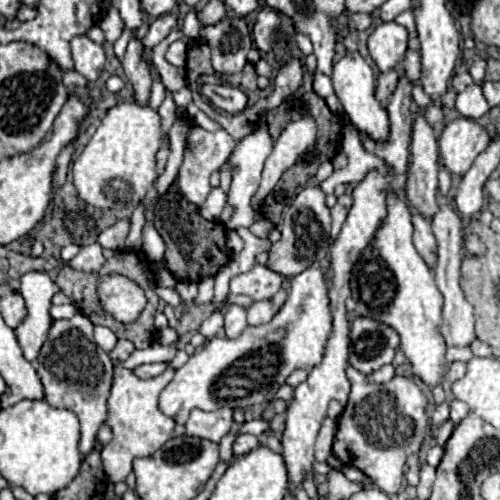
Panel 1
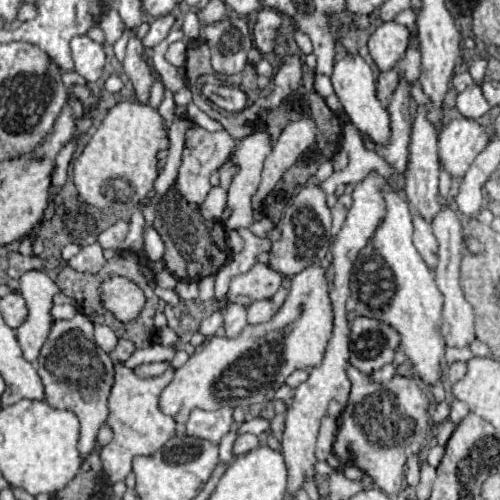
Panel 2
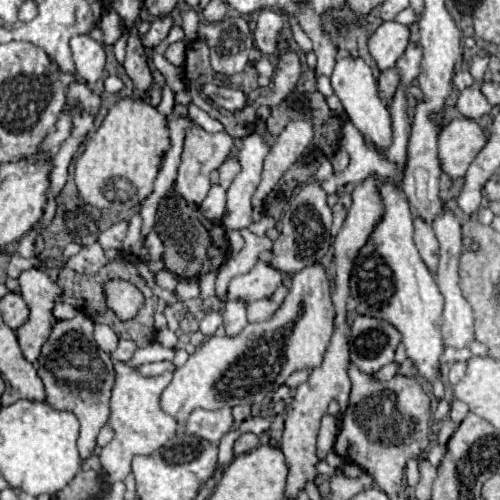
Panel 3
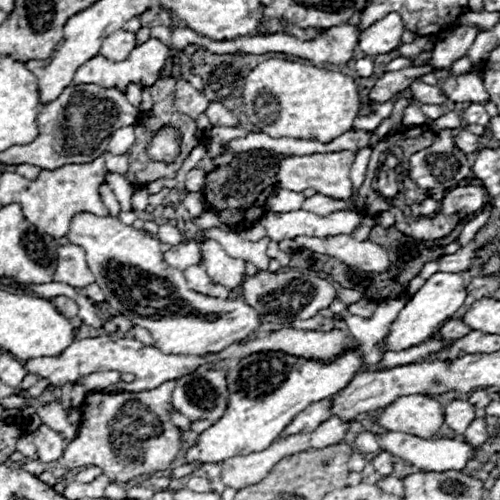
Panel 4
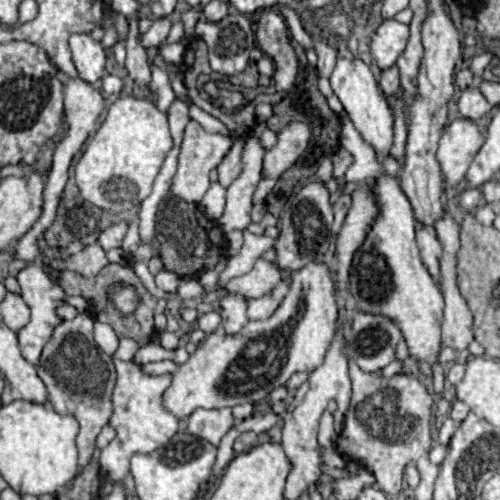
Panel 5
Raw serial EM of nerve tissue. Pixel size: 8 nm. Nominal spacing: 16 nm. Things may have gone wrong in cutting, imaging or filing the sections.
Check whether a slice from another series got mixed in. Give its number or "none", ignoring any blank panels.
none

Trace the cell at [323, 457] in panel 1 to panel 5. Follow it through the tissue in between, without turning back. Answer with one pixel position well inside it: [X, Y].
[327, 427]

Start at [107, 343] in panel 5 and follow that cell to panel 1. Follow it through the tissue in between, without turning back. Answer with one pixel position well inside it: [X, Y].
[107, 341]

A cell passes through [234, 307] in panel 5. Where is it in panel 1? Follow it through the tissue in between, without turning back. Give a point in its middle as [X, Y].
[236, 319]

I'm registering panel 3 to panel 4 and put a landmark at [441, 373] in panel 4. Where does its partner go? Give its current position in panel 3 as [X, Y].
[427, 107]

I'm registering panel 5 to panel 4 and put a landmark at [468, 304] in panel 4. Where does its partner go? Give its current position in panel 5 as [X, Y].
[370, 60]

